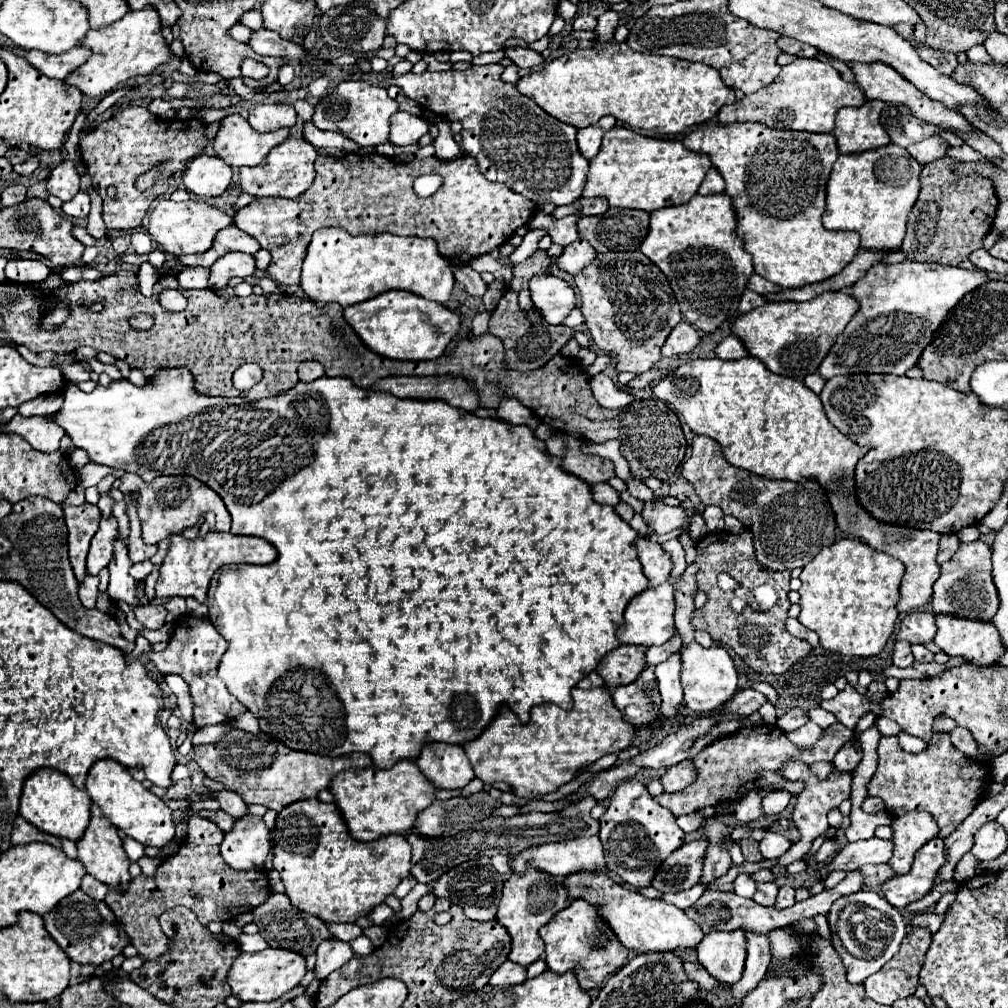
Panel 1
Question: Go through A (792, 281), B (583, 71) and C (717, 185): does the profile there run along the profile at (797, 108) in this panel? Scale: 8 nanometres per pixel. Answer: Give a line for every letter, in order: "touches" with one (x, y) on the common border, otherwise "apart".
A: touches (772, 127)
B: touches (723, 106)
C: apart

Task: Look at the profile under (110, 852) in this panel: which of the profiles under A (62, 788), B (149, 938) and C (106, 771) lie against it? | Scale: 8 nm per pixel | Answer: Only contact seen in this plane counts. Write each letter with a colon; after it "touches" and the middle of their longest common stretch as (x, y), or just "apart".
A: touches (87, 824)
B: touches (122, 889)
C: touches (108, 819)

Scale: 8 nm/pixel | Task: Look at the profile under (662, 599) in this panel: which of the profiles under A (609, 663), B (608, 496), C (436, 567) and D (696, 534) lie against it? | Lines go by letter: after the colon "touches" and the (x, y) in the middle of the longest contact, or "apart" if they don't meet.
A: touches (633, 644)
B: apart
C: touches (623, 614)
D: apart

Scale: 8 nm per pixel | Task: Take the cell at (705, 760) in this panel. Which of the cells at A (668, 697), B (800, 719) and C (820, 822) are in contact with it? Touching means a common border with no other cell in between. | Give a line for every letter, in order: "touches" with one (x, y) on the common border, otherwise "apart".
A: apart
B: touches (780, 729)
C: touches (801, 790)

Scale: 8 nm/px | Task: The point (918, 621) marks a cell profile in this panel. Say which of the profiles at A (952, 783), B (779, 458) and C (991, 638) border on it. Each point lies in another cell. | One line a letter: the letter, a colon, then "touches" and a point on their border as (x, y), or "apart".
A: apart
B: touches (911, 612)
C: touches (936, 627)

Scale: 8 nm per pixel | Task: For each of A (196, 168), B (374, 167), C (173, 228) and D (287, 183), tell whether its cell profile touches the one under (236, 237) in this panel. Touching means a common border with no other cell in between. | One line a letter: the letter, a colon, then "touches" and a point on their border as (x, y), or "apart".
A: apart
B: touches (248, 234)
C: touches (205, 250)
D: apart

